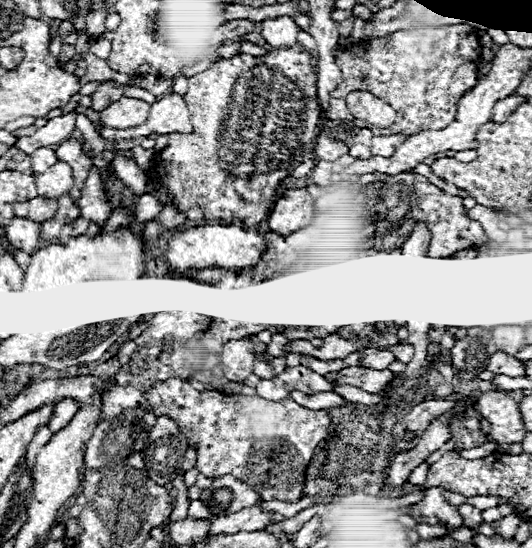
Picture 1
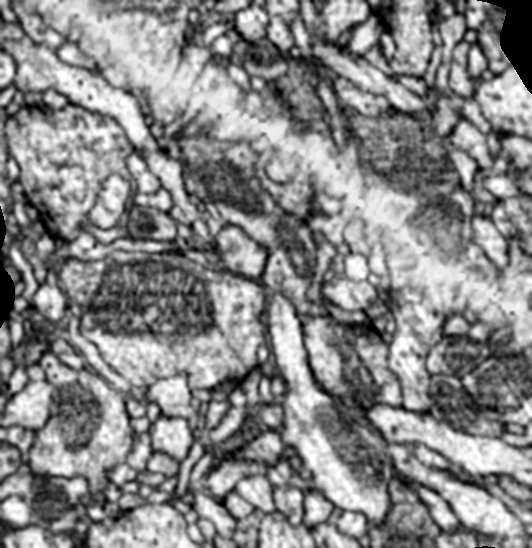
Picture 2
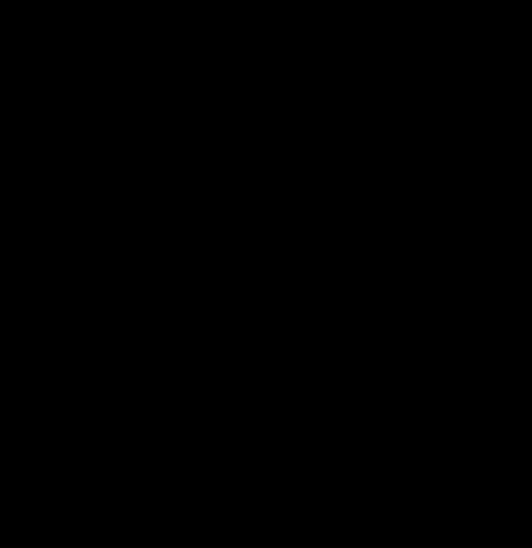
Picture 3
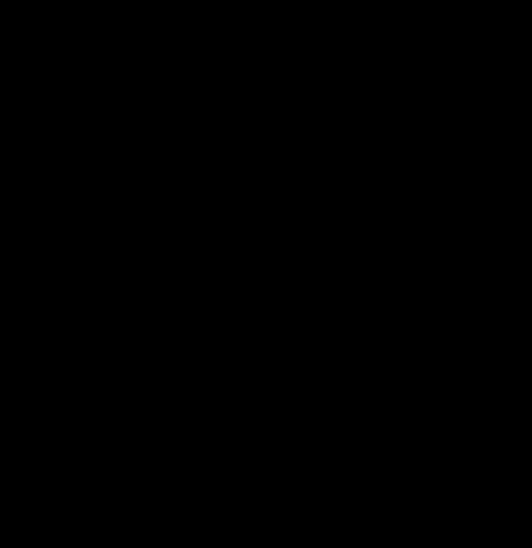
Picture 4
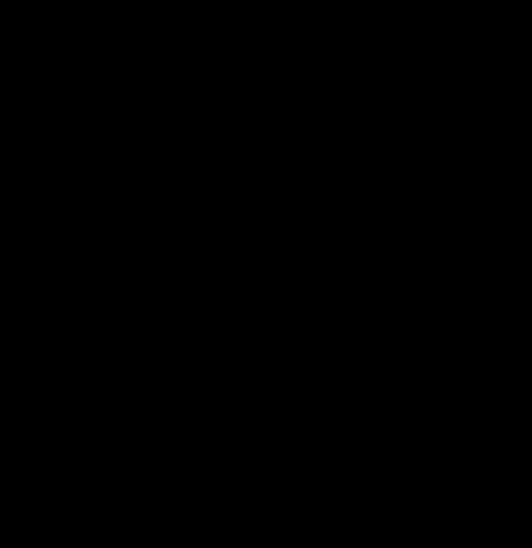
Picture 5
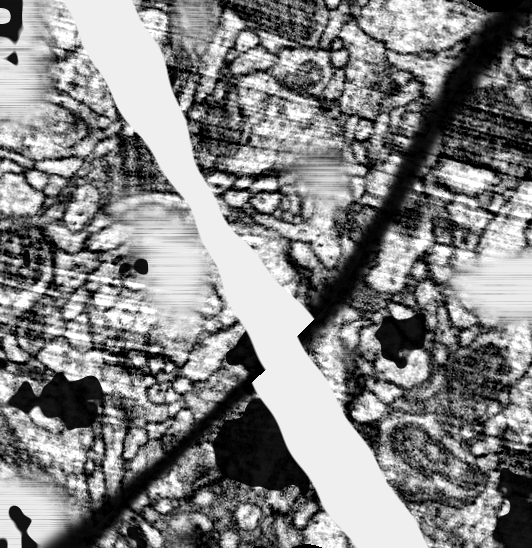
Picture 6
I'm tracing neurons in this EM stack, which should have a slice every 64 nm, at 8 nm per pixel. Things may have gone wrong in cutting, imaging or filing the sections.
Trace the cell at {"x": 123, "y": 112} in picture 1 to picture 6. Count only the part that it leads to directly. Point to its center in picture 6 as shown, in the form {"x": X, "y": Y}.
{"x": 416, "y": 369}

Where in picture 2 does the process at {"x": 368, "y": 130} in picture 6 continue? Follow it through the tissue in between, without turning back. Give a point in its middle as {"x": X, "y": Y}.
{"x": 455, "y": 327}

